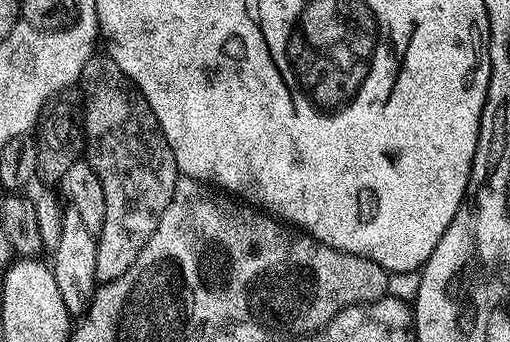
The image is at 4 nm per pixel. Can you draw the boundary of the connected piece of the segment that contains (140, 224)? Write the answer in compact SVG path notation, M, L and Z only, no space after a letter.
M92 56L82 67L78 89L83 101L86 160L102 179L102 195L106 198L106 219L96 238L94 255L96 280L103 283L126 275L134 267L134 259L142 255L142 247L150 243L162 211L172 202L178 170L174 151L170 151L154 111L150 111L150 103L112 57Z

